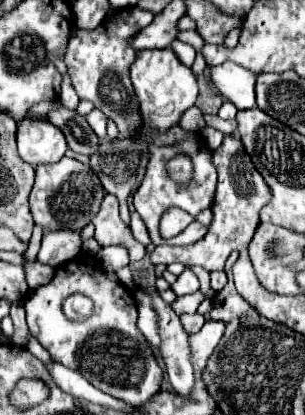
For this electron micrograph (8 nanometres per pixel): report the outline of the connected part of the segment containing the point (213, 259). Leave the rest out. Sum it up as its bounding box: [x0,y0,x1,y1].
[150,135,270,273]

